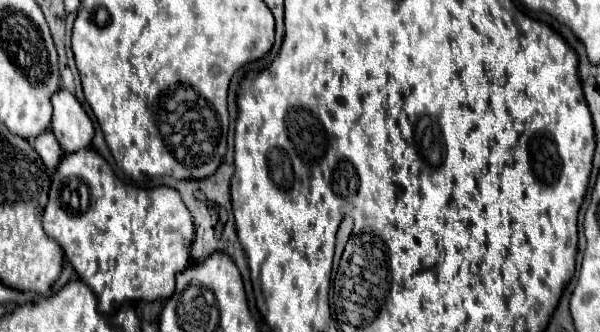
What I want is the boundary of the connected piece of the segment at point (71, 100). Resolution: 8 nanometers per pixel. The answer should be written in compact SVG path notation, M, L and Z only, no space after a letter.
M58 90L52 96L52 132L56 134L66 154L88 148L94 138L94 124L78 98L68 90Z

